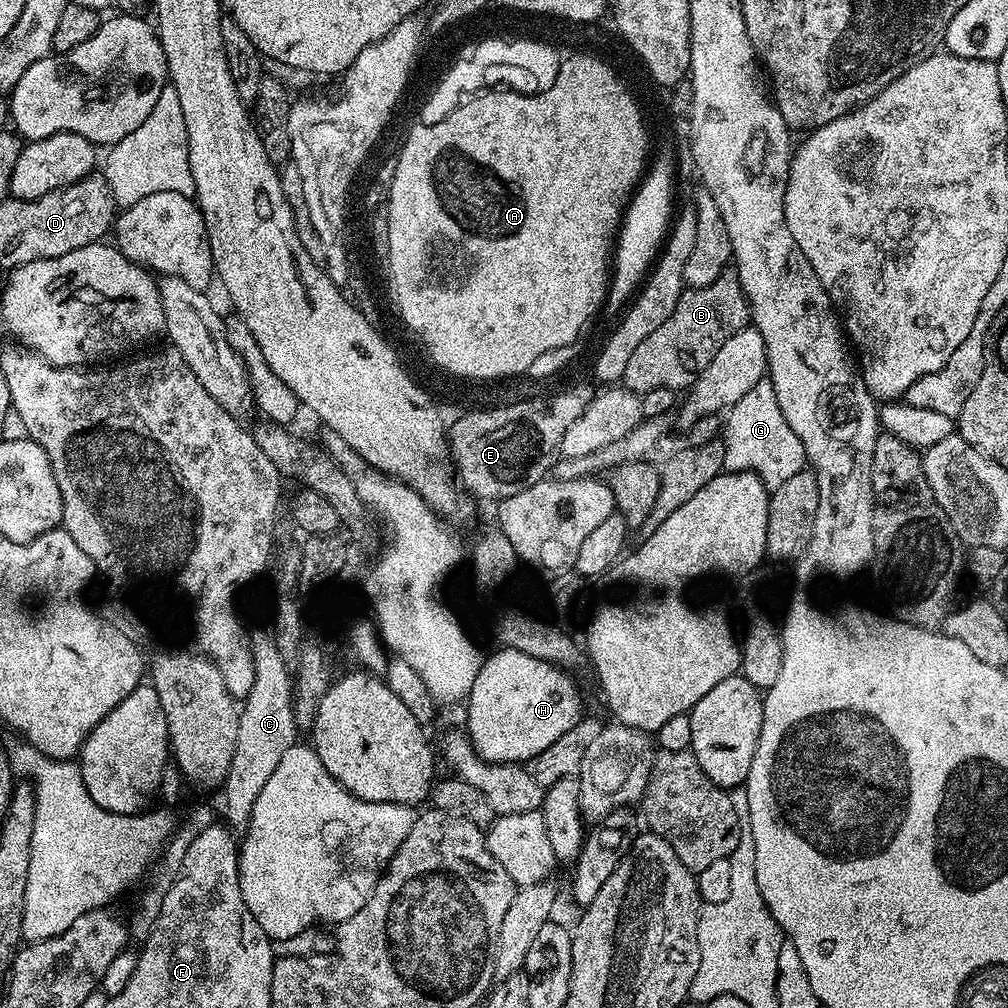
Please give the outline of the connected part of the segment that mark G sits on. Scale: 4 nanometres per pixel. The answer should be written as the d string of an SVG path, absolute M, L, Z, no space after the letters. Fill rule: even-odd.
M767 378L760 380L758 386L752 387L747 394L742 394L742 398L738 398L738 402L727 409L722 439L725 469L730 472L755 472L756 477L770 490L782 486L782 482L787 482L793 474L805 471L802 442L798 442L798 434L786 426L786 418L782 418L782 410L778 408L778 398L774 398L774 386Z

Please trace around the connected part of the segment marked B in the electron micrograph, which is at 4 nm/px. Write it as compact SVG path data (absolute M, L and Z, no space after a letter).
M725 272L710 286L685 289L670 318L643 340L638 350L634 350L630 362L626 362L623 387L637 394L659 388L691 388L700 372L713 361L723 342L747 327L749 320L748 299L735 273Z

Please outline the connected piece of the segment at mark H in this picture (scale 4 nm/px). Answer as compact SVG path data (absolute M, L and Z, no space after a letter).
M501 647L499 651L485 659L466 697L466 735L486 762L532 762L560 736L577 727L580 692L565 669L530 658L530 654L522 654L522 650Z

